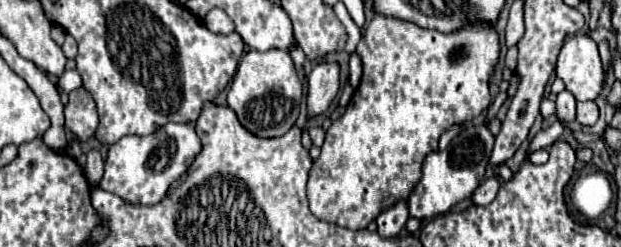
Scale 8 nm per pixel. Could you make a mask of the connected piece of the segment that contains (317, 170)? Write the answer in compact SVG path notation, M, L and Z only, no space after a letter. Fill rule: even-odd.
M374 16L372 22L368 24L368 28L362 34L362 40L356 48L356 52L362 58L362 66L364 66L364 74L360 80L360 86L356 88L350 104L346 106L346 112L332 122L332 126L326 132L326 140L320 148L320 156L318 160L314 160L312 168L310 168L310 178L308 178L308 200L310 200L310 210L318 220L326 220L326 222L334 222L338 226L350 228L350 230L362 230L366 228L376 216L378 212L398 204L398 202L406 202L410 192L414 190L414 184L418 184L418 180L422 178L422 160L438 148L438 138L454 124L464 124L466 120L472 120L476 116L480 116L488 106L490 106L490 92L488 92L488 82L490 76L498 64L498 56L500 56L500 38L498 32L492 24L466 24L466 28L458 28L458 32L450 32L450 34L438 34L436 30L422 30L416 24L410 22L402 22L396 18L386 18L386 16Z

